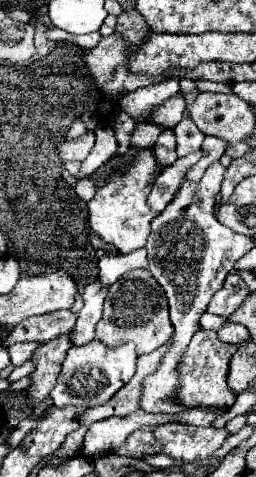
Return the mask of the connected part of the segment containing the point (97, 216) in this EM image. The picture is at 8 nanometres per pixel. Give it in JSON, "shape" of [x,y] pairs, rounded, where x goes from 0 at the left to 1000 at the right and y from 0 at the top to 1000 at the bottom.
{"shape":[[[551,314],[527,323],[527,335],[473,365],[434,365],[410,386],[379,398],[371,415],[348,423],[348,474],[355,482],[418,512],[449,516],[465,532],[504,532],[535,520],[559,520],[590,486],[590,461],[613,453],[574,428],[574,411],[598,394],[605,369],[637,361],[637,348],[613,340],[598,314]]]}

